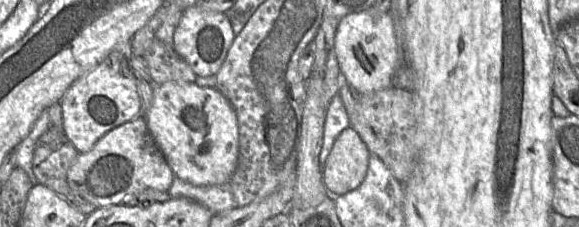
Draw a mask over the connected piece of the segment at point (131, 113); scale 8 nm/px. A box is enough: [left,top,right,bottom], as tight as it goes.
[60,40,143,153]

